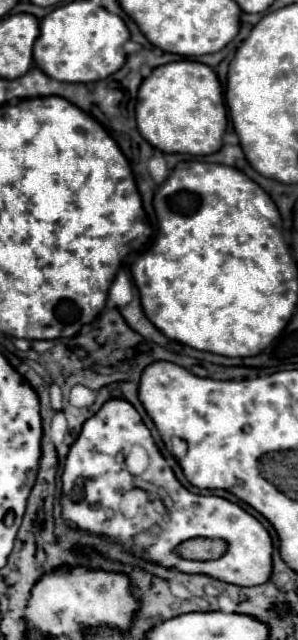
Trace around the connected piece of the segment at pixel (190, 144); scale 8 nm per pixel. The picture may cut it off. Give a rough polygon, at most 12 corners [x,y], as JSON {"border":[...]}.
{"border":[[153,68],[137,128],[161,152],[213,154],[228,123],[213,68]]}

